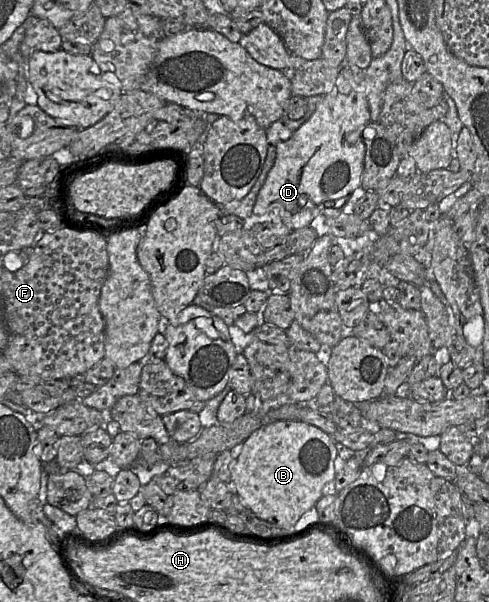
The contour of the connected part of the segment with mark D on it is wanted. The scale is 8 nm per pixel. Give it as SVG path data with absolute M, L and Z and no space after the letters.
M347 64L339 73L336 85L323 96L310 118L286 140L276 145L276 158L261 187L253 208L251 226L255 223L282 222L292 231L309 227L313 219L323 214L327 218L337 217L357 187L361 186L364 170L365 144L358 140L349 144L348 135L370 122L370 111L366 97L366 70Z

